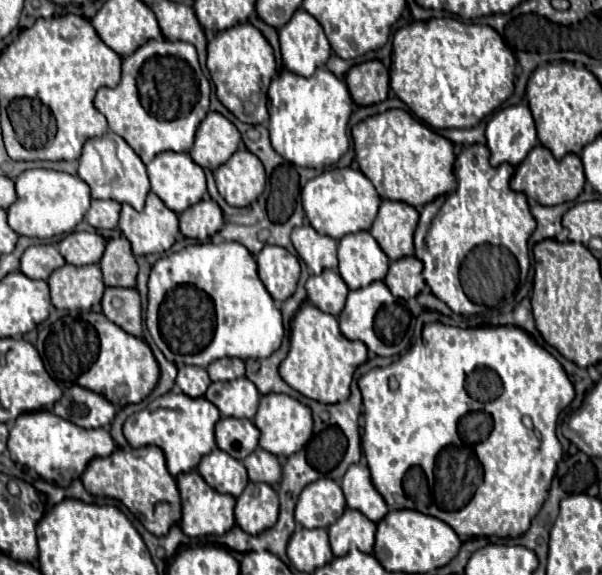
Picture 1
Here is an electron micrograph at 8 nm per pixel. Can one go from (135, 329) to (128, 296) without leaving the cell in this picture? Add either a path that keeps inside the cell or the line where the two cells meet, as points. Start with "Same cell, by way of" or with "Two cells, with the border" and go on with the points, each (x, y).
Same cell, by way of (133, 313)

